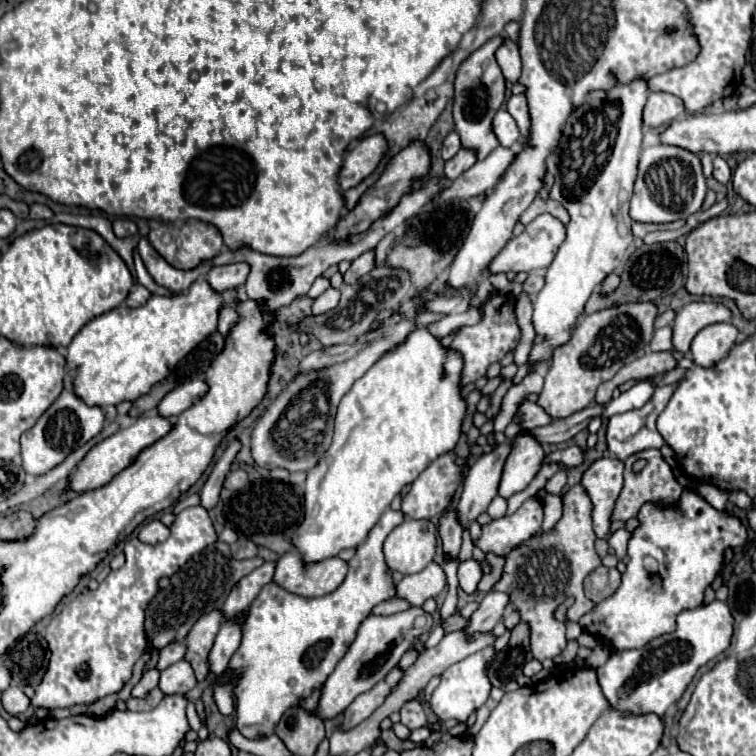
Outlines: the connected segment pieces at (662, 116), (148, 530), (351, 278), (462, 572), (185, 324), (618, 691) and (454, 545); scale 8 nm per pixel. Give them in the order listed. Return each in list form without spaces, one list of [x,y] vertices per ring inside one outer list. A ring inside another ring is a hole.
[[[651,93],[643,109],[643,125],[661,127],[681,115],[685,115],[685,107],[679,97],[671,93]]]
[[[149,521],[149,523],[145,523],[143,527],[141,527],[141,531],[139,531],[139,541],[141,543],[163,543],[167,537],[169,537],[169,529],[161,523],[161,521]]]
[[[373,251],[363,253],[361,257],[357,257],[357,259],[351,263],[349,271],[343,275],[343,277],[345,277],[345,283],[355,285],[355,283],[357,283],[357,281],[359,281],[365,273],[369,273],[373,267],[375,267],[375,257],[373,257]]]
[[[465,559],[459,563],[459,589],[465,591],[467,595],[475,593],[477,591],[477,585],[483,577],[483,567],[481,567],[481,561],[477,559]]]
[[[195,281],[187,293],[181,293],[177,297],[153,295],[143,307],[131,309],[127,305],[119,305],[117,309],[103,313],[101,317],[95,317],[87,325],[83,325],[83,329],[73,337],[71,345],[67,347],[65,361],[73,393],[89,407],[105,407],[105,405],[119,405],[121,401],[131,401],[131,403],[137,401],[141,395],[149,393],[155,383],[163,381],[191,349],[195,349],[207,335],[211,335],[217,329],[219,307],[227,299],[237,301],[239,299],[237,291],[225,291],[217,295],[213,293],[213,289],[209,289],[207,281]]]
[[[713,601],[711,605],[699,605],[697,609],[681,611],[677,617],[677,629],[673,633],[653,639],[641,649],[623,649],[611,653],[609,661],[595,669],[599,687],[611,709],[621,711],[623,715],[655,713],[657,717],[663,717],[667,709],[681,699],[697,669],[729,647],[733,635],[731,631],[733,615],[727,603]]]
[[[449,511],[441,517],[439,521],[439,537],[441,537],[441,545],[443,545],[443,553],[449,559],[457,559],[459,557],[459,549],[461,549],[461,535],[463,529],[455,519],[455,511]]]

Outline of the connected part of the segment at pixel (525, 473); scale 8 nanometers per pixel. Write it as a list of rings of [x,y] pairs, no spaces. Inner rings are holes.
[[[529,433],[515,435],[513,449],[505,461],[503,477],[499,483],[499,497],[509,499],[511,495],[523,491],[541,471],[543,459],[545,451]]]

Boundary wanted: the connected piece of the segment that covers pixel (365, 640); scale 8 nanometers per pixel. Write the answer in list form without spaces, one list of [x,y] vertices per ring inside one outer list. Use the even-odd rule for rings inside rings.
[[[411,607],[409,611],[401,611],[395,615],[369,615],[361,623],[357,637],[349,647],[349,653],[339,661],[335,671],[325,681],[313,715],[317,715],[323,721],[341,715],[355,701],[355,697],[373,689],[399,663],[401,655],[413,645],[413,641],[429,633],[431,627],[433,627],[433,619],[421,607]]]

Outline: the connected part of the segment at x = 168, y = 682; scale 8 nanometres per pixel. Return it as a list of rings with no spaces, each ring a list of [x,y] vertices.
[[[179,661],[161,671],[159,689],[163,695],[187,695],[197,685],[193,669],[187,661]]]

